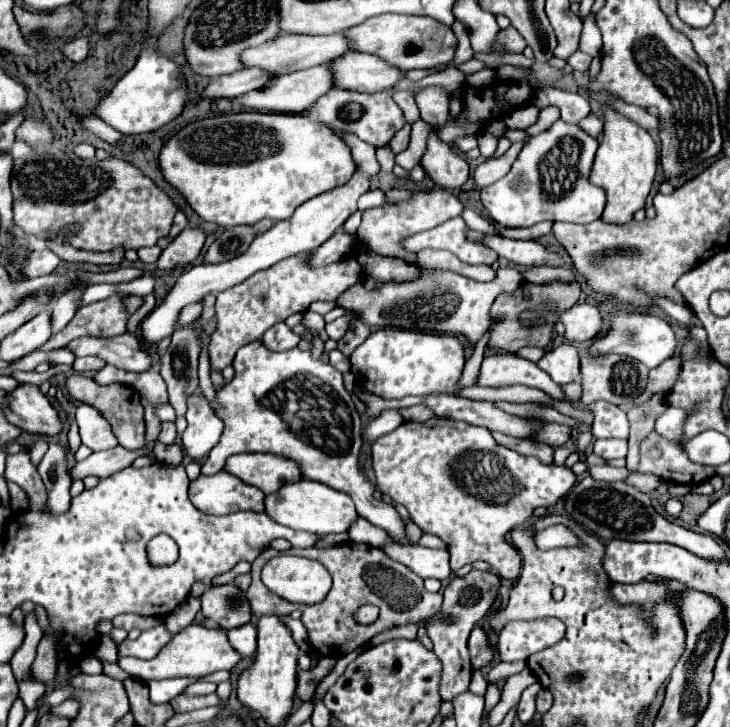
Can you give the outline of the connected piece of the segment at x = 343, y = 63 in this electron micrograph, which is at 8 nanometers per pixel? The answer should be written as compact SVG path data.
M349 51L333 65L329 65L335 77L335 85L353 91L377 93L377 91L391 91L403 77L405 71L385 63L377 55Z

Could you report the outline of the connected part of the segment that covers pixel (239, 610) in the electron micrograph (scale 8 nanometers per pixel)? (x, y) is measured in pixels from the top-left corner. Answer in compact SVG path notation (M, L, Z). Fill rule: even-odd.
M233 583L209 587L201 597L201 611L205 619L215 621L223 629L241 627L253 617L245 593L241 593Z

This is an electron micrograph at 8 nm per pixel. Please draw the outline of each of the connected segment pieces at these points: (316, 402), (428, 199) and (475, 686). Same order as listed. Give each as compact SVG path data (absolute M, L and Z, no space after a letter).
M259 341L241 347L233 359L235 377L227 383L211 403L223 421L221 441L213 447L201 473L215 475L225 469L225 461L237 453L275 453L297 459L305 479L325 483L337 491L351 495L357 513L373 525L385 529L397 543L407 545L405 525L393 505L373 497L375 487L365 479L359 467L363 419L343 387L341 373L321 357L313 357L311 349L293 347L273 353Z
M413 189L413 195L409 201L399 201L395 205L385 205L385 207L375 207L375 209L367 209L363 213L363 221L359 225L359 231L357 231L357 239L371 251L379 253L379 255L387 255L387 257L397 257L405 263L411 263L417 267L417 255L407 251L401 241L405 237L411 237L419 231L427 231L427 229L433 229L453 217L459 217L463 211L463 205L461 201L445 191L445 189L435 189L435 191L419 191L419 189Z
M473 671L473 677L471 677L471 685L469 685L469 689L473 691L473 693L477 693L477 695L483 695L485 691L487 691L487 681L483 679L483 675L481 675L481 671Z

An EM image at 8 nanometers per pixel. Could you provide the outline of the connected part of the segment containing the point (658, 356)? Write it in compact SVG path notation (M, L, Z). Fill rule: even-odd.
M619 313L613 317L611 331L605 337L595 339L593 345L589 347L589 351L627 355L627 357L633 357L633 359L645 363L649 369L653 369L653 367L659 367L663 361L671 359L675 353L675 347L677 347L677 337L675 337L673 329L669 327L669 323L663 321L661 317L647 315L647 313Z

